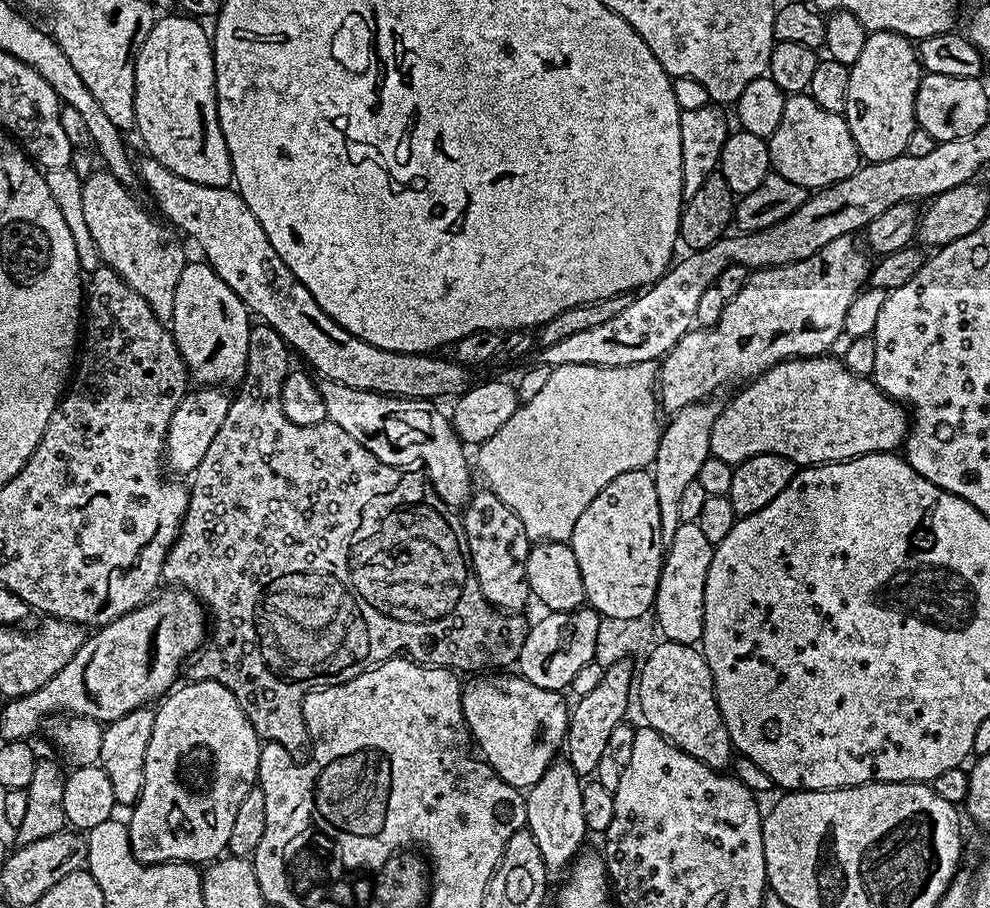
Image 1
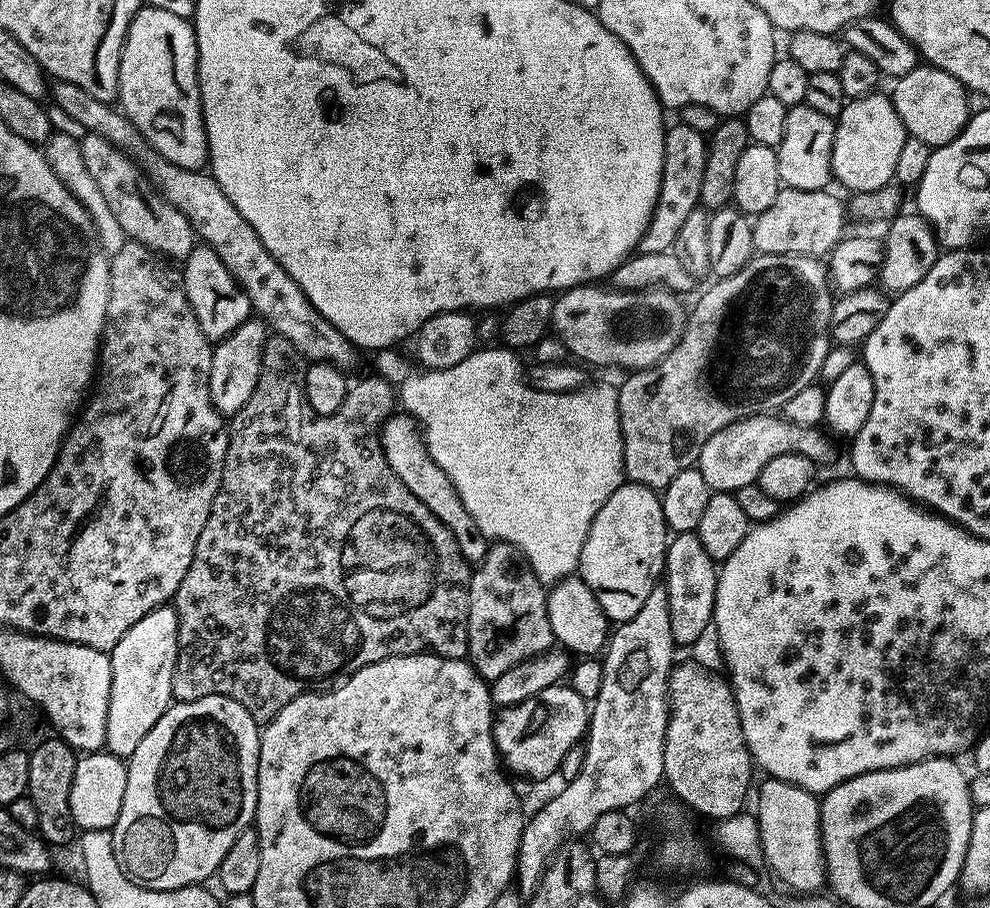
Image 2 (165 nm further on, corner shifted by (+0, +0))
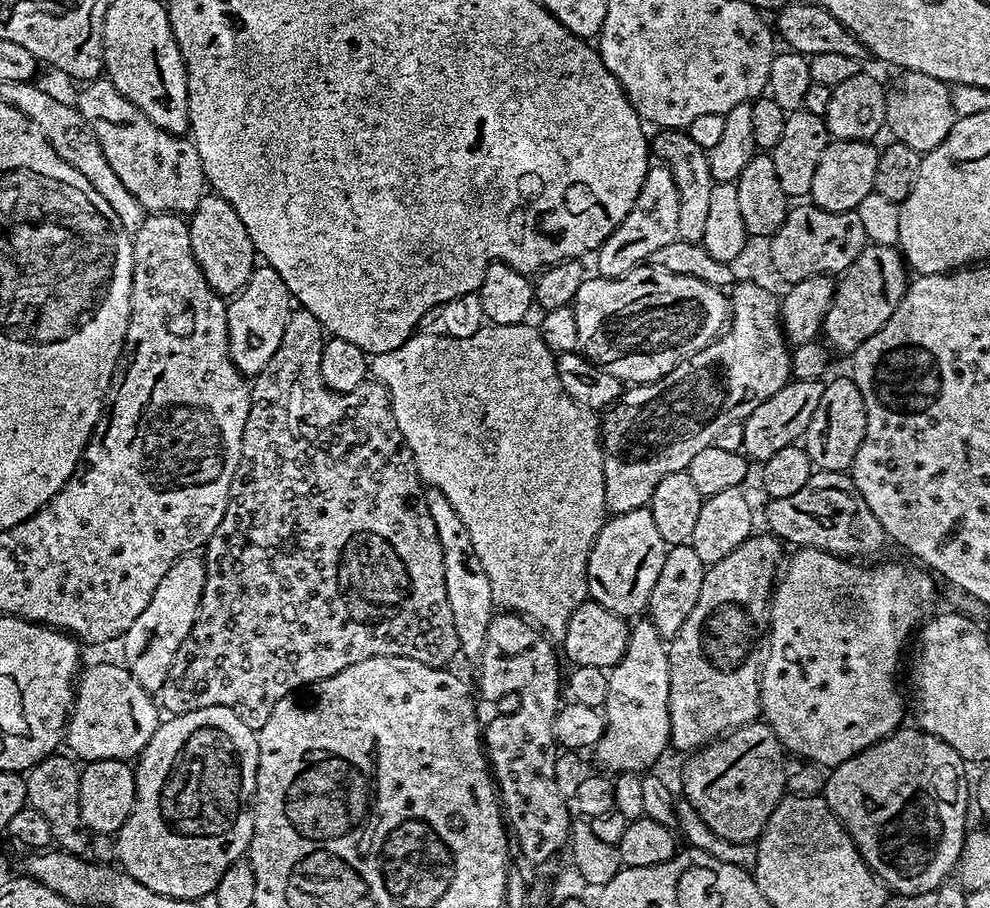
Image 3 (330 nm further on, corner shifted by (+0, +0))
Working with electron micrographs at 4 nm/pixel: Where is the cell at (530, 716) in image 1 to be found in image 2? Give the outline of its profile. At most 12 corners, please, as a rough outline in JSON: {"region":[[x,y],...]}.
{"region":[[563,683],[500,708],[509,773],[544,780],[585,739],[589,701]]}

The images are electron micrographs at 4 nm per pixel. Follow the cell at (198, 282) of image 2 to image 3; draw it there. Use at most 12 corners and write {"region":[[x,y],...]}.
{"region":[[226,198],[191,213],[194,256],[212,289],[238,295],[256,247]]}

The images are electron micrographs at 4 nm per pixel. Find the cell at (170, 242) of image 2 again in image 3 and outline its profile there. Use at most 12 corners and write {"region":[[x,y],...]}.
{"region":[[110,79],[74,100],[145,213],[195,212],[195,143]]}

